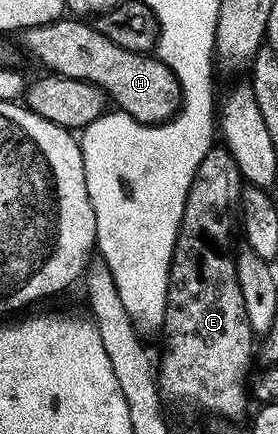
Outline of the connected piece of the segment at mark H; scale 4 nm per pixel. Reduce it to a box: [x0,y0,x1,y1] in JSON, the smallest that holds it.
[22,16,181,124]

